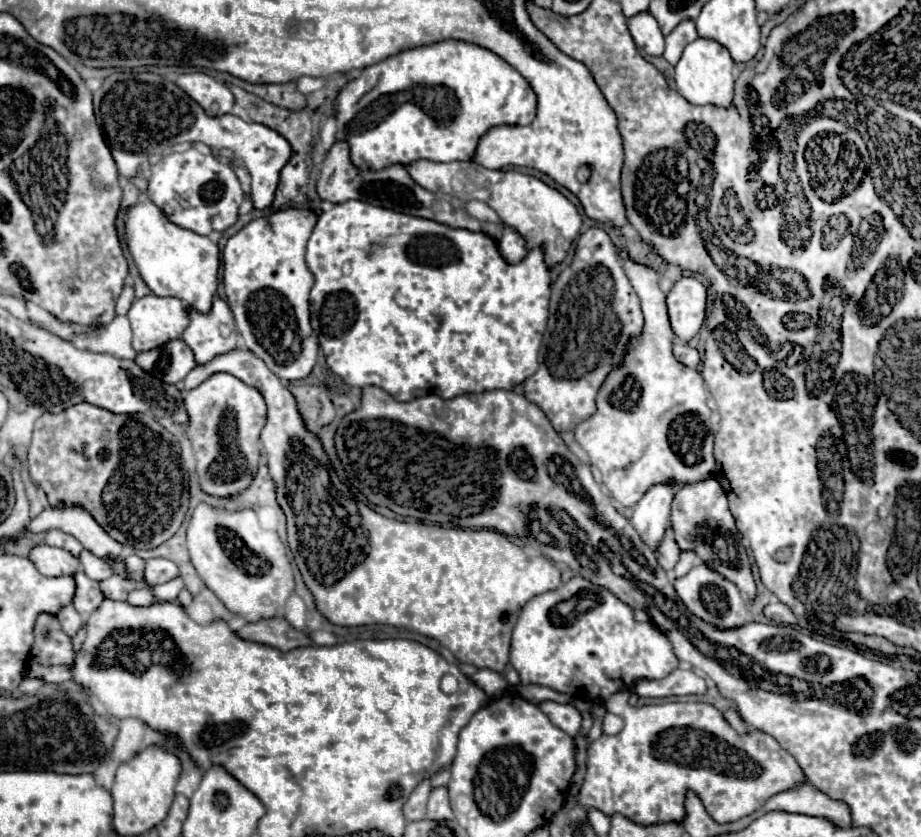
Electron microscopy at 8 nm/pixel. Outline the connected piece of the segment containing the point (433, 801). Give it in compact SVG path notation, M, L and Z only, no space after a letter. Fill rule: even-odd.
M436 787L430 793L426 817L434 819L434 821L454 819L454 813L452 813L452 807L450 807L450 801L448 801L448 787Z

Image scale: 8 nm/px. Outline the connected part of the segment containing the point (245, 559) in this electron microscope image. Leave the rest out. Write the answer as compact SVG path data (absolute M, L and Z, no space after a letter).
M200 503L188 525L188 551L200 579L228 611L242 615L248 623L284 615L284 601L294 593L292 565L278 533L262 529L254 511L230 513Z

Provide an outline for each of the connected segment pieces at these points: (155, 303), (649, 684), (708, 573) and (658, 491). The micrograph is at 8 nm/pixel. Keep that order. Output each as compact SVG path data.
M146 295L136 299L128 311L128 319L134 333L132 347L138 353L180 339L188 327L186 305L176 297Z
M674 669L668 677L662 679L644 679L636 681L632 691L638 697L672 697L672 695L702 695L706 691L706 683L702 677L688 669Z
M704 563L690 569L688 575L678 577L674 581L674 589L676 589L678 597L684 601L684 605L696 617L700 617L708 623L714 623L720 629L740 627L748 621L748 607L746 607L746 601L742 599L740 589L736 589L736 585L732 585L732 581L728 581L726 577L720 577L720 573L716 573L714 569L708 569L708 565L704 565Z
M672 483L652 485L652 489L648 489L648 493L644 493L636 503L636 511L630 521L634 521L634 529L648 547L656 547L662 541L674 495L676 485Z

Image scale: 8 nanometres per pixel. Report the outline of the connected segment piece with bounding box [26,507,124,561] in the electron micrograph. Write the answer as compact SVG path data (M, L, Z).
M48 507L36 519L30 519L26 525L32 533L46 533L50 529L60 529L74 535L84 549L100 559L122 561L124 545L114 541L82 507Z

